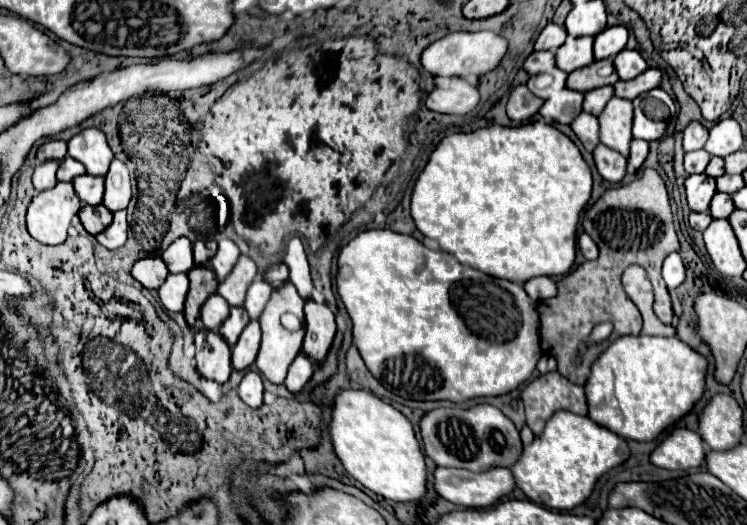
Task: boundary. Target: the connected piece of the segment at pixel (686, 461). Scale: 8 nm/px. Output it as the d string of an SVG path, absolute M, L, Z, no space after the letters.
M676 428L652 452L652 464L668 470L690 470L706 464L706 444L694 430Z

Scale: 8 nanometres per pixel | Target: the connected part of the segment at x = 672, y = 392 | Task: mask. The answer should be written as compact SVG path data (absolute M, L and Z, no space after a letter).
M622 336L594 362L586 382L588 416L626 440L656 440L704 396L708 360L678 336Z

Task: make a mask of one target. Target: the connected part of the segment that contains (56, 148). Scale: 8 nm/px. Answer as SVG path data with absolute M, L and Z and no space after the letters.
M48 140L46 144L42 144L38 148L38 162L46 162L46 160L64 160L66 156L66 142L62 140Z

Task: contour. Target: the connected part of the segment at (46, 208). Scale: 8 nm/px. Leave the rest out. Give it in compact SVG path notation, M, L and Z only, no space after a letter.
M58 182L56 188L40 192L28 206L30 236L42 244L62 244L68 236L70 220L80 208L80 198L70 182Z

